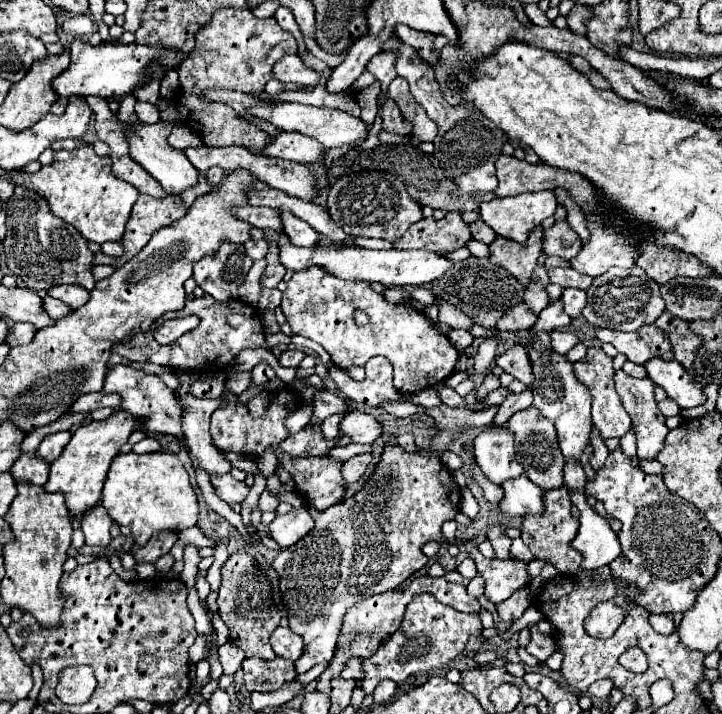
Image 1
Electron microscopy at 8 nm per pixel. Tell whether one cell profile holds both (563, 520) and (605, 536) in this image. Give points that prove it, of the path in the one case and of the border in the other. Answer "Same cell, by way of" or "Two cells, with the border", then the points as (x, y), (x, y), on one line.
Two cells, with the border (579, 519), (580, 527), (577, 536), (572, 540), (571, 545), (577, 551), (580, 551), (580, 554), (583, 554), (581, 569)

